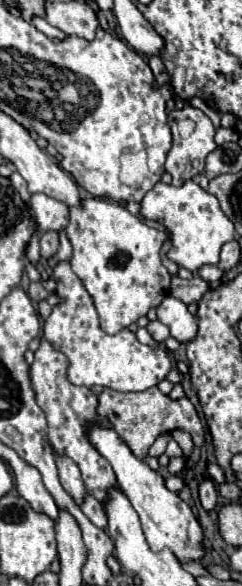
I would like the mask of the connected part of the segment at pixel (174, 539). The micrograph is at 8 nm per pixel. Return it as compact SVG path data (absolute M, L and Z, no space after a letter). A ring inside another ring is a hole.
M93 422L87 426L87 438L97 448L97 452L111 464L117 476L119 490L129 498L131 506L139 514L149 548L163 550L167 546L181 562L199 560L203 556L203 530L191 508L177 494L167 490L163 476L151 470L143 460L139 460L113 428L105 428L101 422Z

